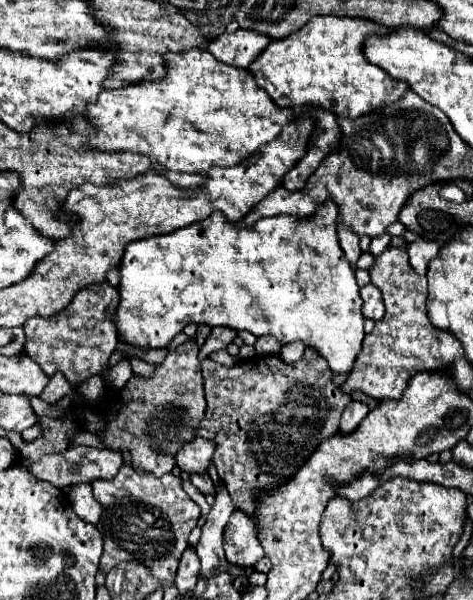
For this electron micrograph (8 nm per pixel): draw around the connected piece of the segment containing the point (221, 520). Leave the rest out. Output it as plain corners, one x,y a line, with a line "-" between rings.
225,485
215,487
215,503
205,519
203,535
199,545
195,547
199,559
201,559
201,575
209,579
213,573
228,572
233,578
243,574
241,567
231,565
225,558
223,549
223,529
229,521
229,515
233,513
235,505
225,489

